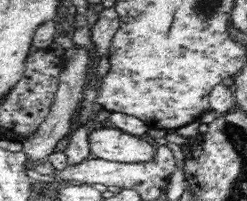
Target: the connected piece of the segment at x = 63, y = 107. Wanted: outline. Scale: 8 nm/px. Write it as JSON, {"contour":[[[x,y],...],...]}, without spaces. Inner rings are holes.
{"contour":[[[74,45],[65,50],[63,58],[66,64],[63,71],[61,71],[57,93],[55,93],[55,99],[51,109],[49,109],[47,119],[39,125],[39,129],[33,135],[21,140],[23,145],[22,151],[24,151],[28,161],[45,161],[55,151],[57,143],[69,133],[73,123],[71,122],[71,117],[75,113],[78,102],[81,100],[87,74],[87,65],[89,65],[89,47],[85,48],[85,46]]]}

